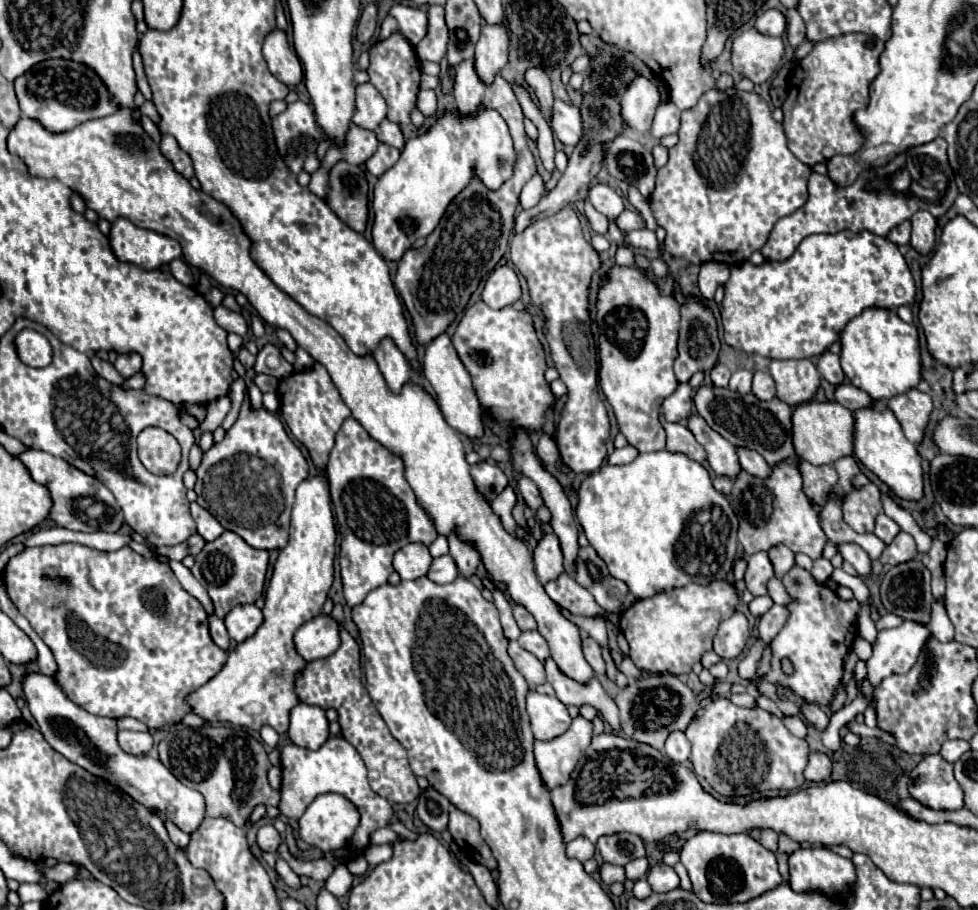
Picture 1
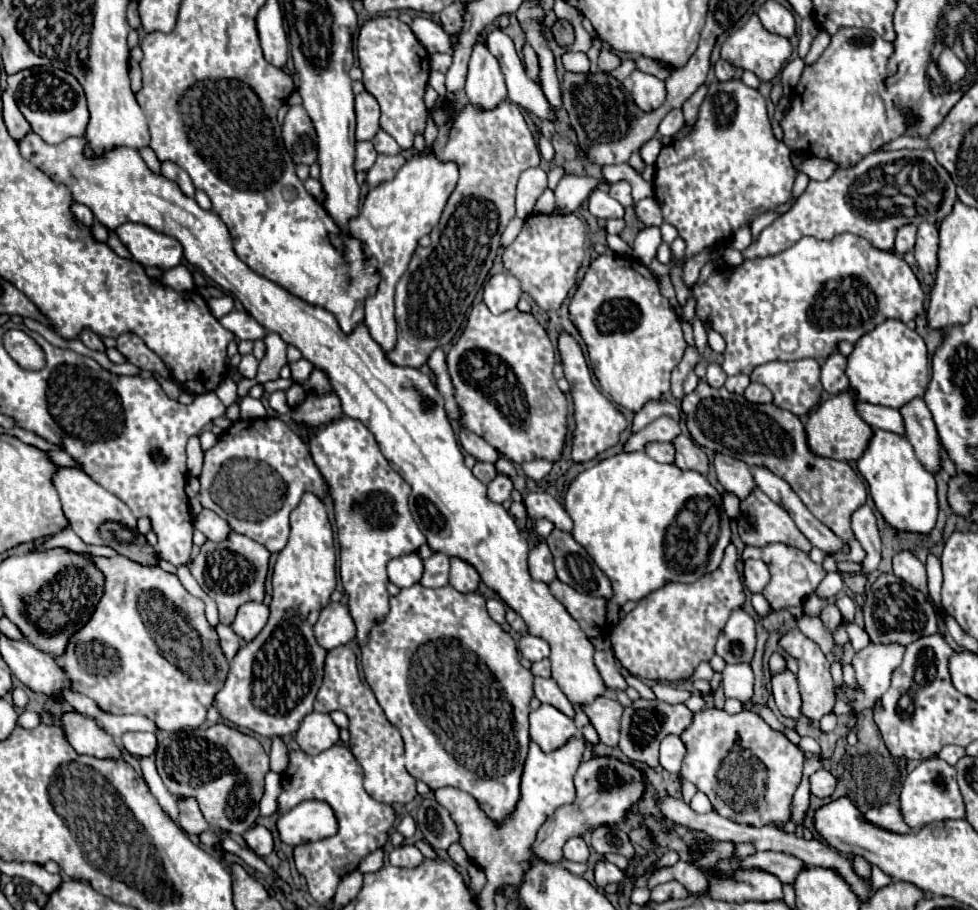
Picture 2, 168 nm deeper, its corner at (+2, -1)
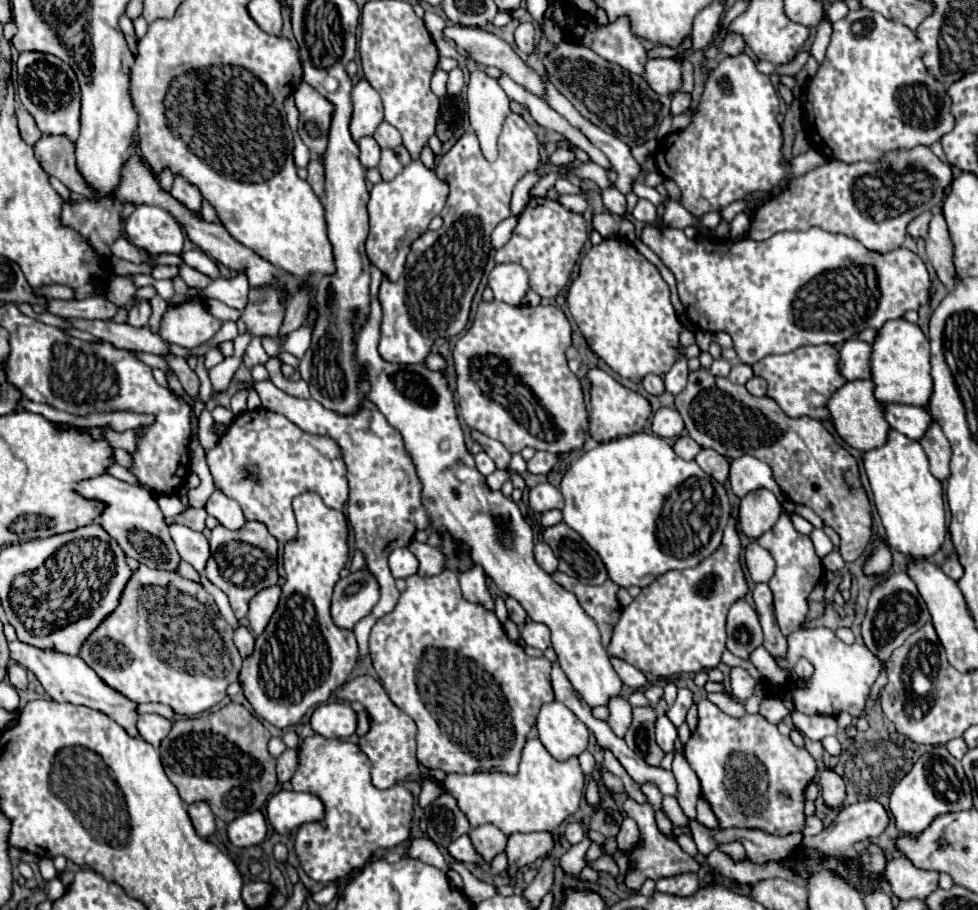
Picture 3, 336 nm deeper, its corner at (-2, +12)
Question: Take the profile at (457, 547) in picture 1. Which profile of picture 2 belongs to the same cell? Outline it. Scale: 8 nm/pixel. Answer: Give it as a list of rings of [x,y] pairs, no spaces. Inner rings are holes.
[[[450,559],[450,585],[460,593],[474,593],[480,585],[478,571],[462,559]]]

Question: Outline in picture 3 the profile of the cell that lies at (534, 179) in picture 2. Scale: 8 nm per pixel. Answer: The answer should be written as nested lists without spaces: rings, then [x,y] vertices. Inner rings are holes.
[[[558,148],[554,154],[550,154],[546,158],[544,164],[568,164],[574,160],[574,154],[570,150],[564,150],[564,148]]]

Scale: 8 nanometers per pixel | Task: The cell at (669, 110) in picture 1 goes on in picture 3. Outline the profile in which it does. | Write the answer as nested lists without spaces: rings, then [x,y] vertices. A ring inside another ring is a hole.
[[[676,92],[676,94],[672,96],[672,116],[690,110],[690,106],[692,106],[690,94],[686,94],[686,92]]]

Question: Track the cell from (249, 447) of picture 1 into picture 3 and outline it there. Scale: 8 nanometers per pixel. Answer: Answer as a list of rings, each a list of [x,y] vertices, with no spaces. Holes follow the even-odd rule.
[[[246,410],[232,420],[218,444],[206,452],[214,486],[234,498],[246,520],[266,524],[268,532],[280,542],[296,536],[292,498],[302,492],[316,492],[330,508],[340,510],[348,500],[346,466],[340,448],[332,438],[314,436],[300,430],[282,414],[270,410]]]

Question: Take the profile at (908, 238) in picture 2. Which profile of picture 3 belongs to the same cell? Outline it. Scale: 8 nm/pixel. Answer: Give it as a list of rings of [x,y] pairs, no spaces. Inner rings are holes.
[[[922,212],[920,216],[916,216],[916,218],[908,224],[908,228],[906,228],[906,230],[908,230],[908,234],[910,234],[912,238],[926,238],[930,218],[932,218],[932,214],[930,214],[930,212]]]

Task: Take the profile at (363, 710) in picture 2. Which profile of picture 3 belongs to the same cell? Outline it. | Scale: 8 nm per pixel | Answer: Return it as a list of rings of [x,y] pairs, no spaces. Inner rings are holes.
[[[358,676],[352,678],[344,684],[340,684],[334,694],[342,700],[342,702],[354,702],[358,700],[370,720],[370,730],[368,734],[360,736],[360,750],[368,756],[370,764],[372,764],[372,784],[380,790],[392,788],[398,782],[404,782],[408,776],[414,774],[414,770],[418,768],[418,760],[416,760],[416,724],[414,720],[404,714],[384,692],[382,684],[370,676]]]

